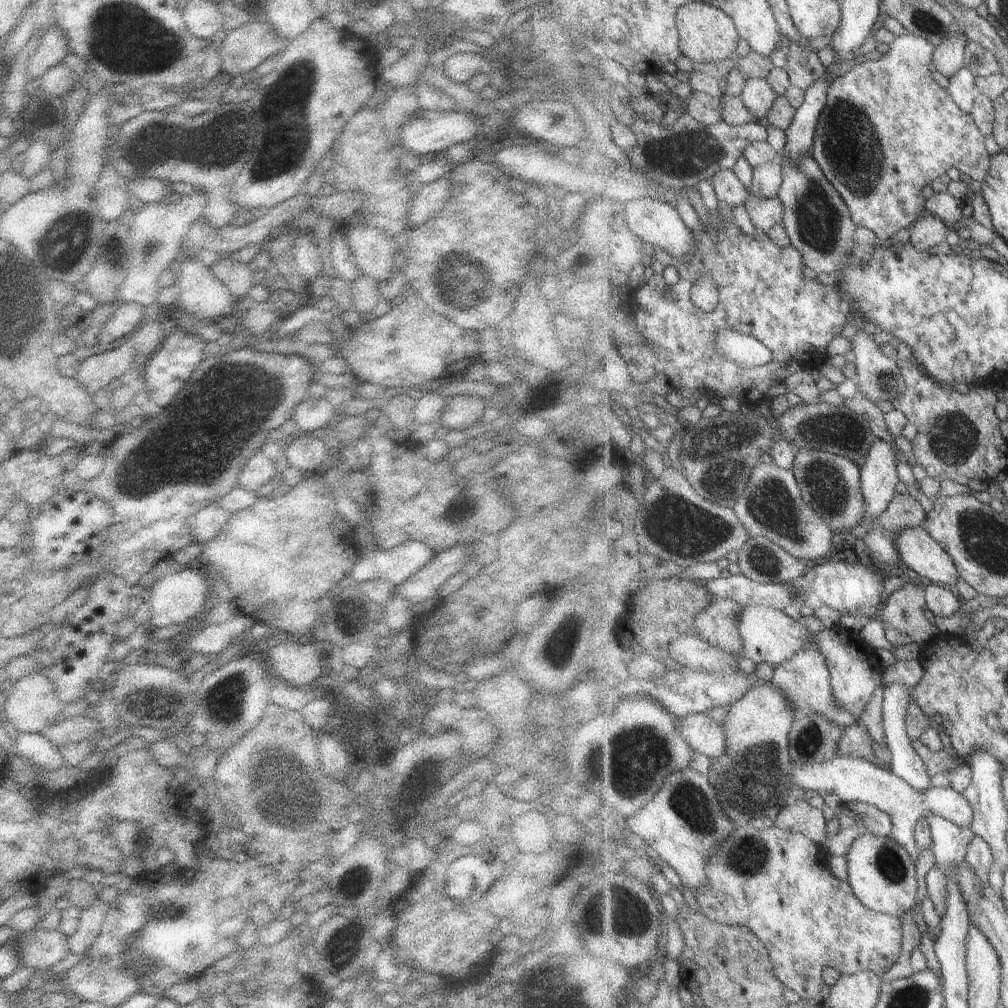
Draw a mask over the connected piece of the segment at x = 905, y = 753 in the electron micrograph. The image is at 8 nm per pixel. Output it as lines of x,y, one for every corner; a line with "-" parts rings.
892,684
887,687
883,707
885,734
887,744
889,745
890,750
892,750
893,772
897,776
900,776
902,780
906,780
910,786
914,786
916,790
926,792
926,790
932,788
932,777
928,774
926,764
924,763
922,756
920,756
917,749
914,747
914,742
908,731
907,717
908,712
910,712
910,702
912,702
912,698
913,690
910,690
910,688
904,686
904,684

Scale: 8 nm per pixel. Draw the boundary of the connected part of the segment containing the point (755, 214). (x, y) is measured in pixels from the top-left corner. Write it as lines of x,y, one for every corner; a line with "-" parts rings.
751,192
751,196
745,206
753,225
759,230
770,232
776,224
782,222
784,224
785,205
779,196
765,198

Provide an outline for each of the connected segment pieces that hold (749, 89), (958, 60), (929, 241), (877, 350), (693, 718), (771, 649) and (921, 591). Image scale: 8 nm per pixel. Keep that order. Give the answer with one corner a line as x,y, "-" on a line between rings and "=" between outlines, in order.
753,77
747,81
746,89
741,98
750,108
755,119
759,120
768,117
776,102
778,102
779,95
768,78
=
965,32
954,34
954,36
945,39
936,48
933,63
937,70
948,79
952,78
956,72
960,72
966,66
966,48
968,44
969,38
=
926,213
918,223
910,228
911,242
920,252
935,251
941,242
946,241
946,236
952,228
938,216
=
862,327
852,340
853,351
856,355
855,362
859,370
857,378
855,379
859,390
856,396
867,398
876,405
880,400
888,400
894,404
895,401
901,398
902,394
908,390
899,362
897,359
884,354
884,350
882,350
883,344
876,342
874,335
870,337
=
707,713
680,717
678,732
696,748
698,754
706,754
712,760
720,760
720,756
724,758
728,752
727,725
=
742,605
742,608
740,633
743,634
745,644
742,657
750,658
757,664
772,664
778,668
810,644
812,636
808,634
807,626
781,609
755,605
=
912,582
904,583
889,597
889,601
880,612
880,621
884,629
900,629
921,649
928,647
928,642
942,631
928,620
927,596
924,588

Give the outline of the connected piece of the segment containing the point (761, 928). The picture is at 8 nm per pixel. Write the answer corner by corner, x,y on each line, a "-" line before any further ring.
753,822
748,825
739,826
735,834
730,840
726,840
724,844
720,844
720,848
716,848
716,856
708,862
708,876
712,878
708,882
708,888
704,888
704,892
695,892
697,902
700,903
698,909
703,914
710,917
712,920
718,920
725,925
744,925
751,928
751,930
767,945
771,953
772,963
775,965
776,974
784,982
786,987
789,987
802,1000
819,1000
821,998
820,992
824,988
825,978
824,972
829,967
837,969
841,974
856,974
856,972
863,972
872,970
878,972
880,976
884,976
888,970
893,970
899,965
898,960
902,956
902,944
904,944
904,928
902,928
903,918
893,916
892,914
875,912
872,908
864,905
860,898
856,896
850,882
847,880
840,880
820,858
820,846
822,844
815,842
813,835
808,836
803,833
796,833
794,831
782,830
776,827
772,822
768,827
757,827

